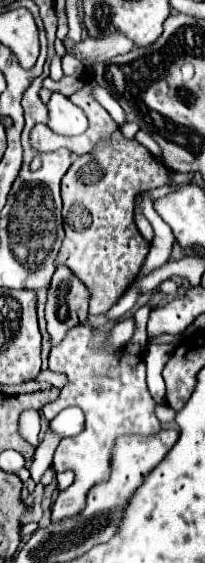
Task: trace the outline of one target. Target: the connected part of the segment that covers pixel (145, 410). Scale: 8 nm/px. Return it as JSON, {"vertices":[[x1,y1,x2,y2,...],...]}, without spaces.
{"vertices":[[90,322,80,324,68,332,62,344,54,346,50,352,50,370,64,374,68,382,60,390,60,398,44,406,44,418,52,420,60,410,68,406,82,408,86,416,86,428,72,438,62,438,54,454,54,470,72,470,76,474,74,484,58,494,52,510,52,520,62,520,64,516,74,516,86,504,86,494,96,484,108,476,110,448,116,436,122,434,156,434,162,430,156,418,156,402,148,394,146,382,146,362,144,356,112,350,108,348,110,332,94,328]]}

